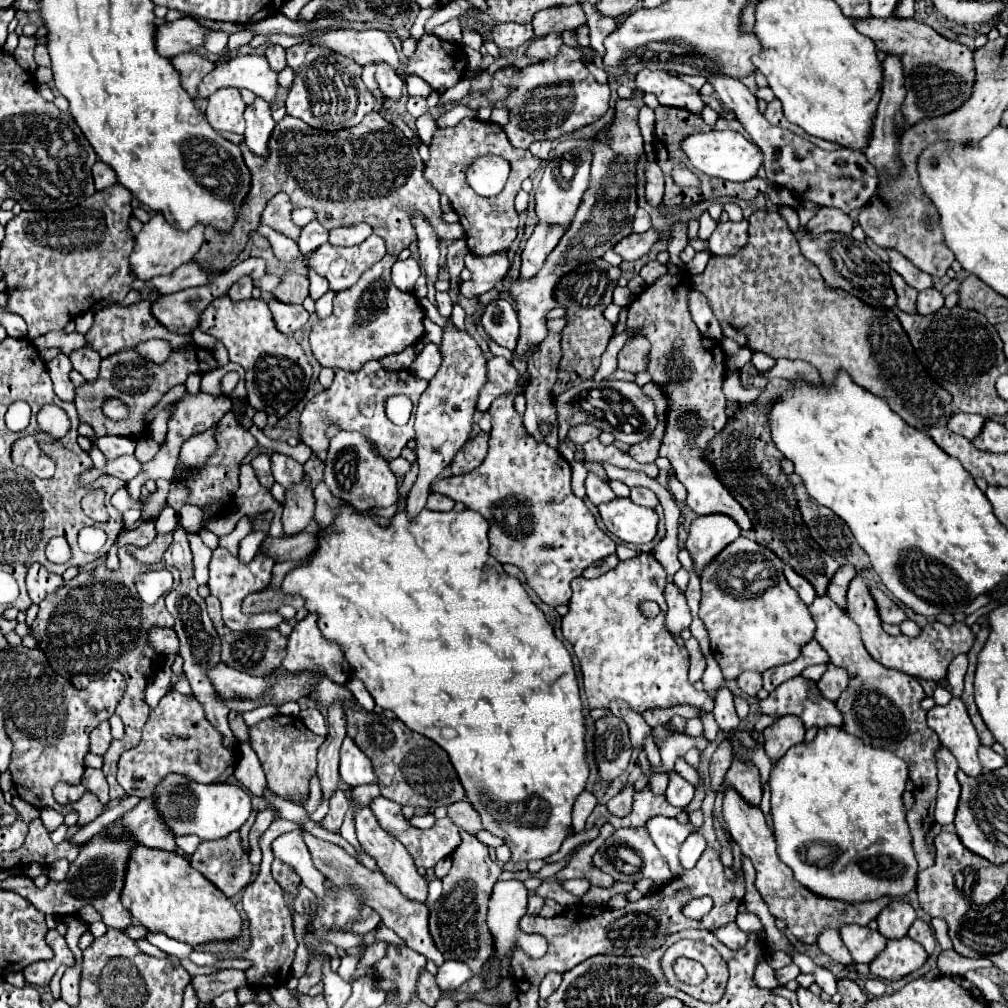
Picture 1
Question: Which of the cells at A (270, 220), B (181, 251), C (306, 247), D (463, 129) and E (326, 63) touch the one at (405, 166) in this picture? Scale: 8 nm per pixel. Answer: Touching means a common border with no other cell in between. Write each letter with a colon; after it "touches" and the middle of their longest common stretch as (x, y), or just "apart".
A: touches (269, 200)
B: touches (200, 245)
C: touches (322, 225)
D: touches (429, 181)
E: touches (326, 129)

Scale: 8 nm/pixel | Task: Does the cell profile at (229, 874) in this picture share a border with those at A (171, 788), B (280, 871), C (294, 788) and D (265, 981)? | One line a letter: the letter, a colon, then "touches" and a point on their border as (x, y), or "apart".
A: touches (220, 838)
B: apart
C: apart
D: touches (248, 883)

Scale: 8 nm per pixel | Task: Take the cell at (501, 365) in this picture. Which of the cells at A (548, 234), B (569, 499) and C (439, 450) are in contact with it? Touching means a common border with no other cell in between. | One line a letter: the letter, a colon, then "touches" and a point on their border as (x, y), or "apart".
A: apart
B: touches (500, 396)
C: touches (482, 387)

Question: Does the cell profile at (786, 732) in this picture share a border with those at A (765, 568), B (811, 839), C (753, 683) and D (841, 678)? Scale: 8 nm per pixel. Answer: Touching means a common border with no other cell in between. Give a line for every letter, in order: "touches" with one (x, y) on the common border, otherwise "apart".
A: apart
B: touches (788, 749)
C: apart
D: apart

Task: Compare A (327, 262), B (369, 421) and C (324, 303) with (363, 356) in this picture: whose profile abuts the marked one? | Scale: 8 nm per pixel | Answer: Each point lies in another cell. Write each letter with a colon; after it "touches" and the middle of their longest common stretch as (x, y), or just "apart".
A: touches (363, 272)
B: touches (357, 370)
C: touches (332, 308)

